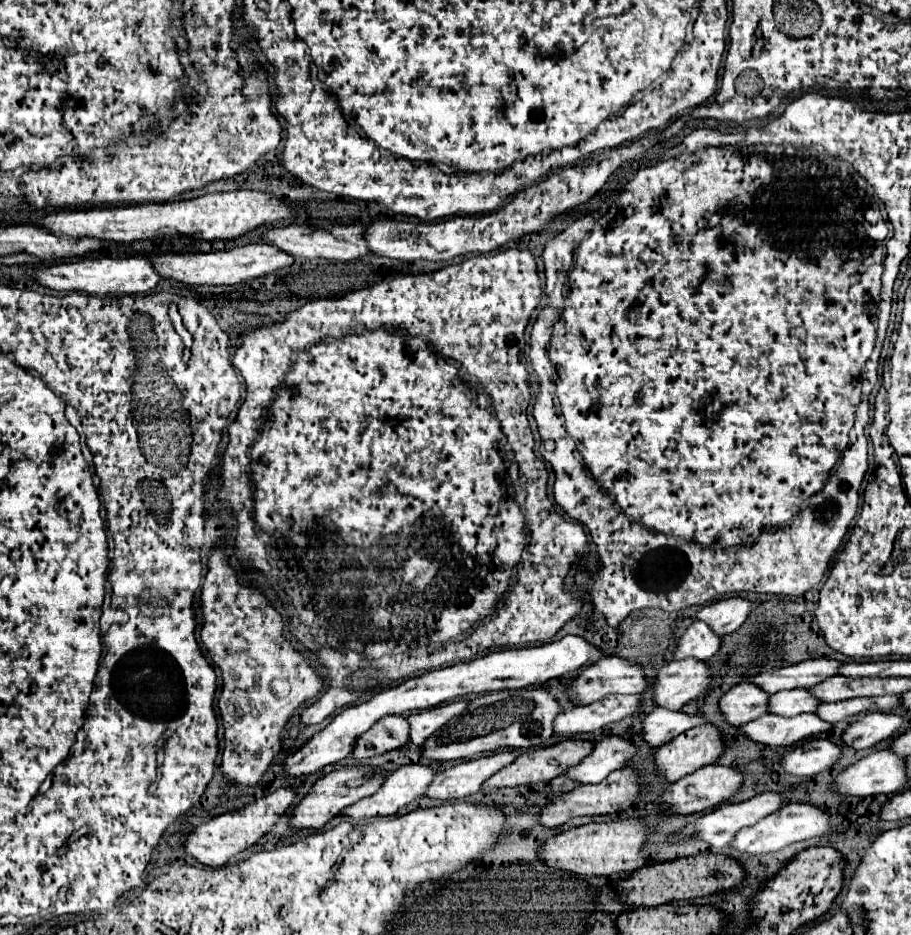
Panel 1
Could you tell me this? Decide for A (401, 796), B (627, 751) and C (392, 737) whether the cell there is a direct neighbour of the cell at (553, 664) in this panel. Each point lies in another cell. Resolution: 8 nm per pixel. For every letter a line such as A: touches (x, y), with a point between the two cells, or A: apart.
A: apart
B: apart
C: touches (371, 726)

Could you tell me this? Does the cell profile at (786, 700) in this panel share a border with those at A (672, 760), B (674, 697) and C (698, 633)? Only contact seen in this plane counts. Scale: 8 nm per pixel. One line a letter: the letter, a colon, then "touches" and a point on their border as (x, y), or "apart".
A: apart
B: apart
C: apart

